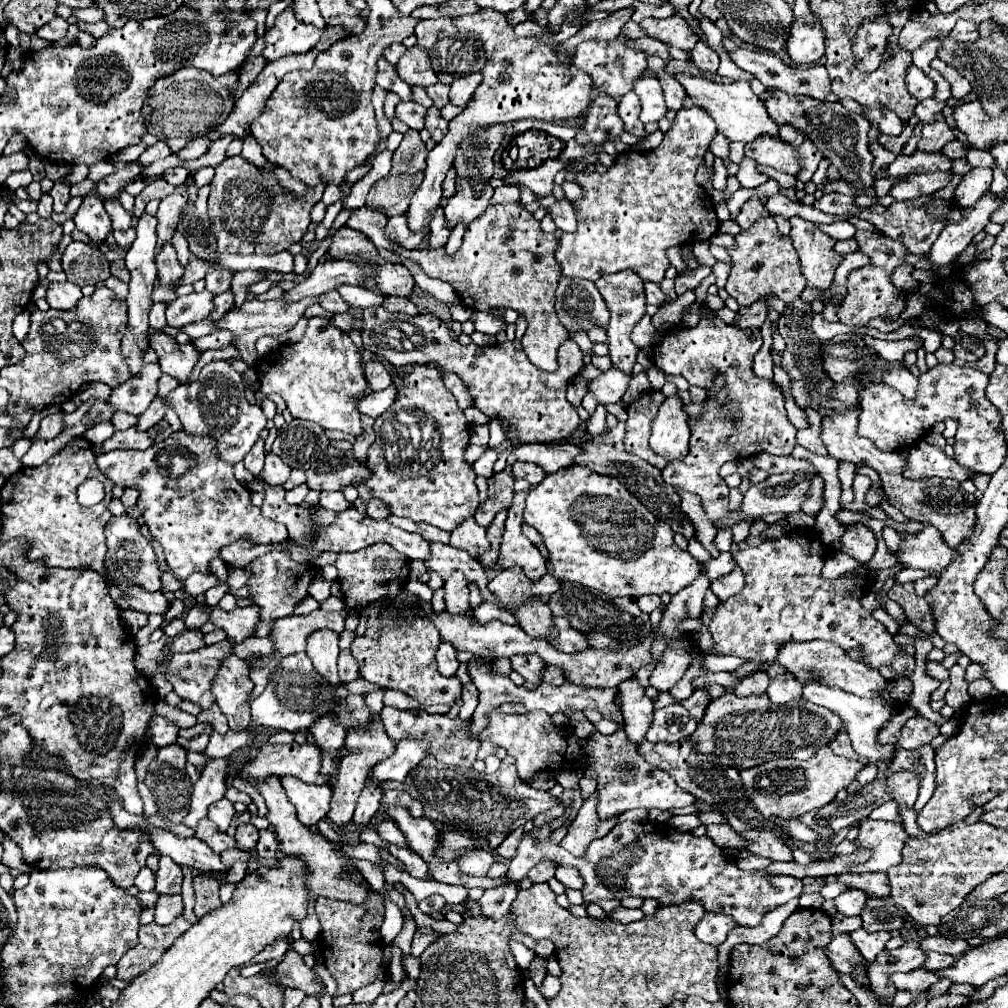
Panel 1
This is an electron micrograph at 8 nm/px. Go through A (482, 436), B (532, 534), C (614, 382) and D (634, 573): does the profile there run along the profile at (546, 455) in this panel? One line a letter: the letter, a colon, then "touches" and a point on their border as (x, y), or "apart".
A: apart
B: apart
C: apart
D: touches (562, 469)

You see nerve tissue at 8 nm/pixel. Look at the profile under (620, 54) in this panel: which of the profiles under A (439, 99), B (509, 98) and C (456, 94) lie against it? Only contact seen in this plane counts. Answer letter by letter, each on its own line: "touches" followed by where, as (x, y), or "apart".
A: apart
B: touches (583, 71)
C: apart

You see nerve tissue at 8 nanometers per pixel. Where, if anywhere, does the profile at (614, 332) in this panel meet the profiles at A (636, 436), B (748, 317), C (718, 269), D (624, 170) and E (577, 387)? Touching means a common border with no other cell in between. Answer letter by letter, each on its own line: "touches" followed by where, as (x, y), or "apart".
A: apart
B: apart
C: apart
D: touches (620, 271)
E: apart

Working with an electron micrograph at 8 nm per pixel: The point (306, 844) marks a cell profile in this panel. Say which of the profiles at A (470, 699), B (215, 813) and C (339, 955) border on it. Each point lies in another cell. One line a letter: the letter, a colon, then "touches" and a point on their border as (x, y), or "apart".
A: apart
B: apart
C: touches (328, 898)

